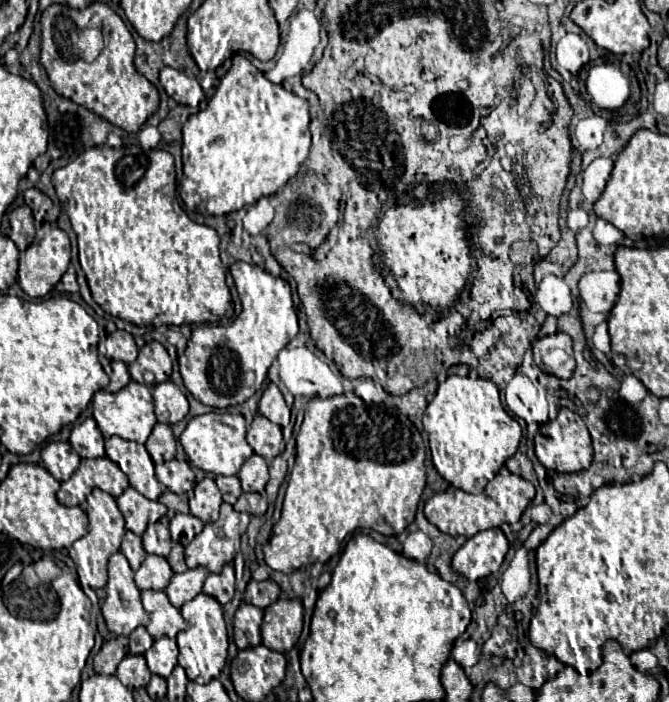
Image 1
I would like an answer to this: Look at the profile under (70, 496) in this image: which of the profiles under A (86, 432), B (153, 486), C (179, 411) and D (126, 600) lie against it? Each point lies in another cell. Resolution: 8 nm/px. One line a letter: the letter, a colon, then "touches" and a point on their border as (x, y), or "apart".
A: touches (92, 458)
B: touches (119, 468)
C: apart
D: apart

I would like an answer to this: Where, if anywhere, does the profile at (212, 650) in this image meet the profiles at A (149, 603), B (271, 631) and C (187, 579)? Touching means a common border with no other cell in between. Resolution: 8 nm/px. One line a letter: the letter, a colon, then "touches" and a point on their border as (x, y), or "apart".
A: touches (185, 620)
B: apart
C: touches (191, 599)

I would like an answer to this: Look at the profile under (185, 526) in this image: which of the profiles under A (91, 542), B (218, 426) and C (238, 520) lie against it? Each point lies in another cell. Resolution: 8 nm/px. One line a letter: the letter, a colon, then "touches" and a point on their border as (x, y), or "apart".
A: apart
B: apart
C: touches (195, 535)

